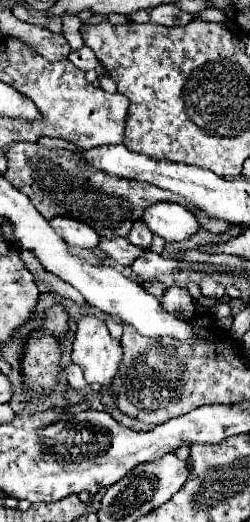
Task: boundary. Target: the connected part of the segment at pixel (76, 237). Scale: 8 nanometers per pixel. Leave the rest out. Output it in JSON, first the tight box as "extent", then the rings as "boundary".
{"extent":[50,218,100,250],"boundary":[[[54,218],[50,220],[50,226],[66,240],[66,244],[76,248],[94,250],[100,242],[100,236],[90,226],[72,218]]]}

